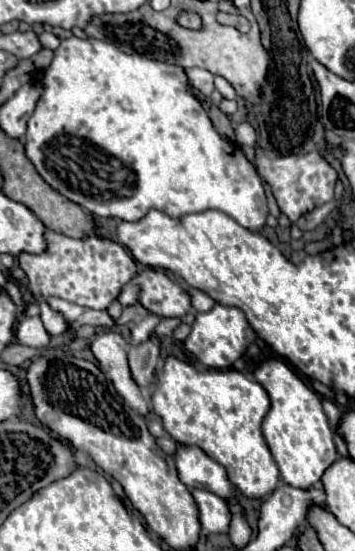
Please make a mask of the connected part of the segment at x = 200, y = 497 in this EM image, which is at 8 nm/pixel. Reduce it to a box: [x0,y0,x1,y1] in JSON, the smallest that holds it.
[191,489,229,533]

